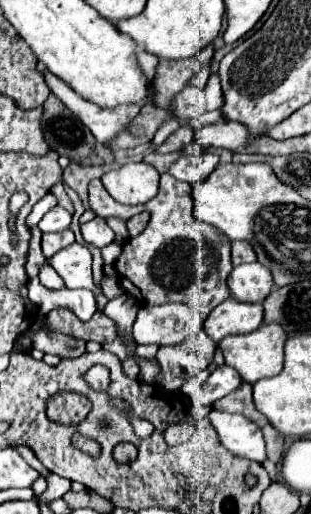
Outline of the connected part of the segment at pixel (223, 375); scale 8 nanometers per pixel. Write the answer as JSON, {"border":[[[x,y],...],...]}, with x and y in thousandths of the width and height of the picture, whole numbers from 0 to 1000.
{"border":[[[717,710],[711,718],[691,718],[653,745],[653,784],[685,788],[698,776],[762,761],[768,753],[775,753],[768,726],[749,714]]]}

